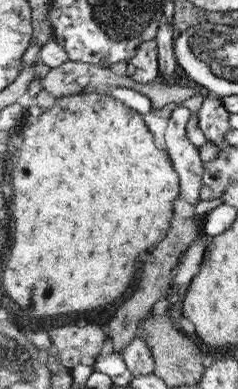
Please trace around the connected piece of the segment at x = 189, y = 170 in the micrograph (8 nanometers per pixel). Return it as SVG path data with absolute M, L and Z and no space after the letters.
M176 107L167 120L164 137L171 163L181 178L181 196L183 200L196 205L203 186L203 161L199 156L199 150L189 142L186 135L186 124L191 113L187 107Z

